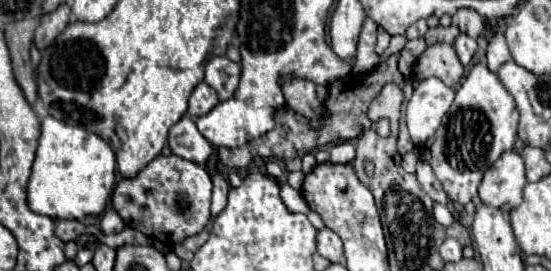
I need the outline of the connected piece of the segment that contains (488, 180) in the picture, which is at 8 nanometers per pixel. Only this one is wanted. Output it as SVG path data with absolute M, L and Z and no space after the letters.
M508 150L486 170L478 194L484 204L510 212L522 202L524 184L524 160L518 152Z

